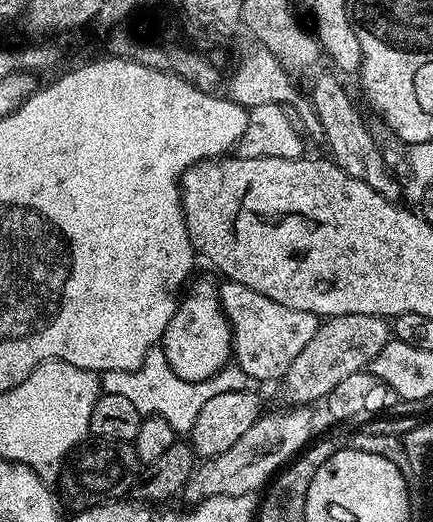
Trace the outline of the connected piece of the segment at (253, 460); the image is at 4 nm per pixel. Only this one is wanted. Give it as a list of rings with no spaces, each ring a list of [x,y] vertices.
[[[289,409],[293,410],[281,410],[278,414],[262,413],[257,422],[247,428],[246,434],[231,448],[227,448],[227,452],[223,452],[223,456],[204,459],[189,477],[183,498],[186,498],[189,504],[196,504],[211,496],[253,494],[262,485],[261,490],[286,463],[296,459],[314,437],[313,414],[309,411],[312,409]]]

